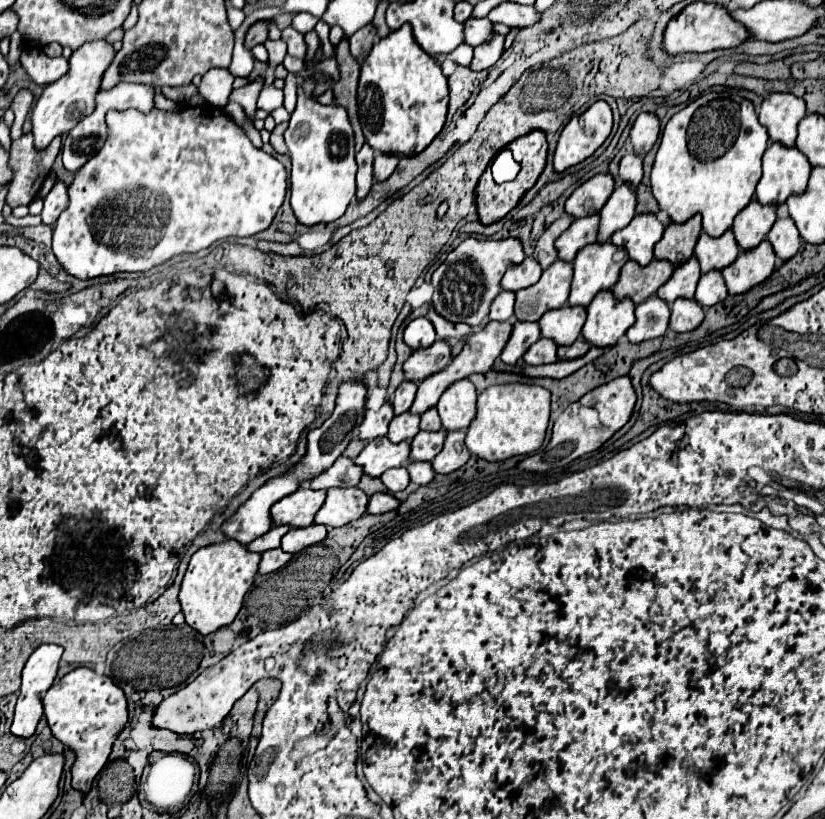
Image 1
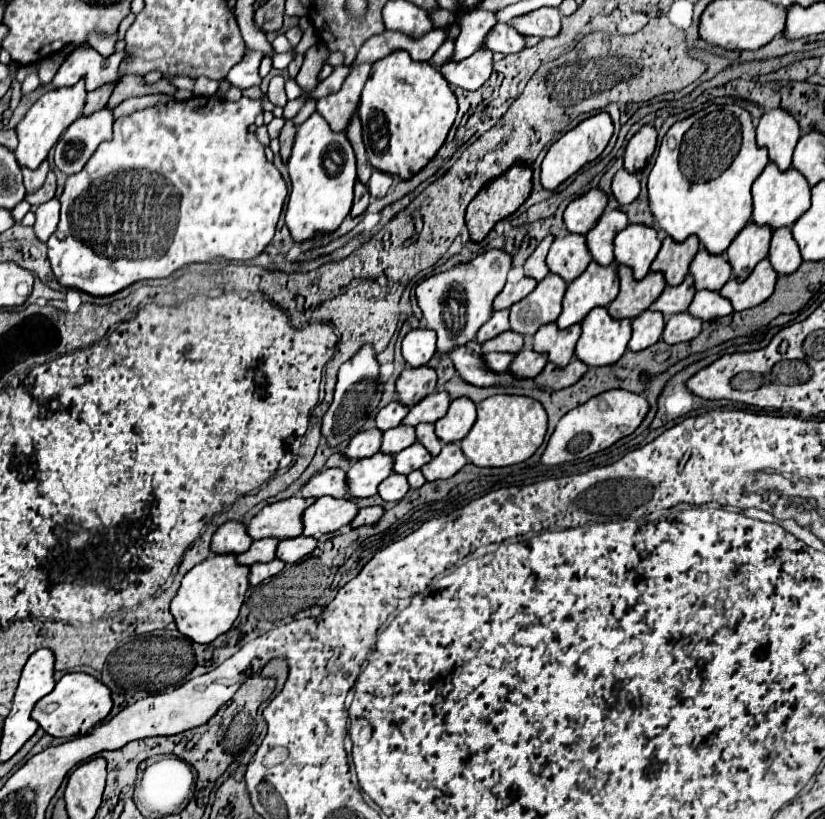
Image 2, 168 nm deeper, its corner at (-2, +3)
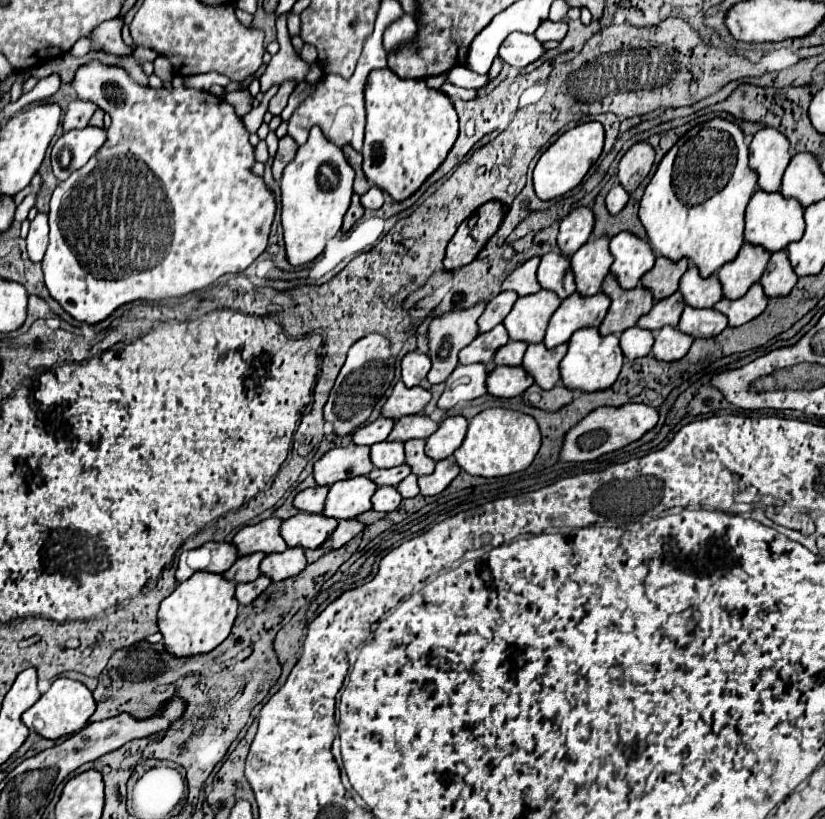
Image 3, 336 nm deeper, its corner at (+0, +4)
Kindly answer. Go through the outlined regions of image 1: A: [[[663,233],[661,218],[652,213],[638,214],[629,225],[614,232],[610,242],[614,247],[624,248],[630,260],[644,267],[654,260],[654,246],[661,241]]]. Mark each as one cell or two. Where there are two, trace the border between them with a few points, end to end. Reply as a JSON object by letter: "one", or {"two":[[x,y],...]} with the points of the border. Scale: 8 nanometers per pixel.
{"A":"one"}

